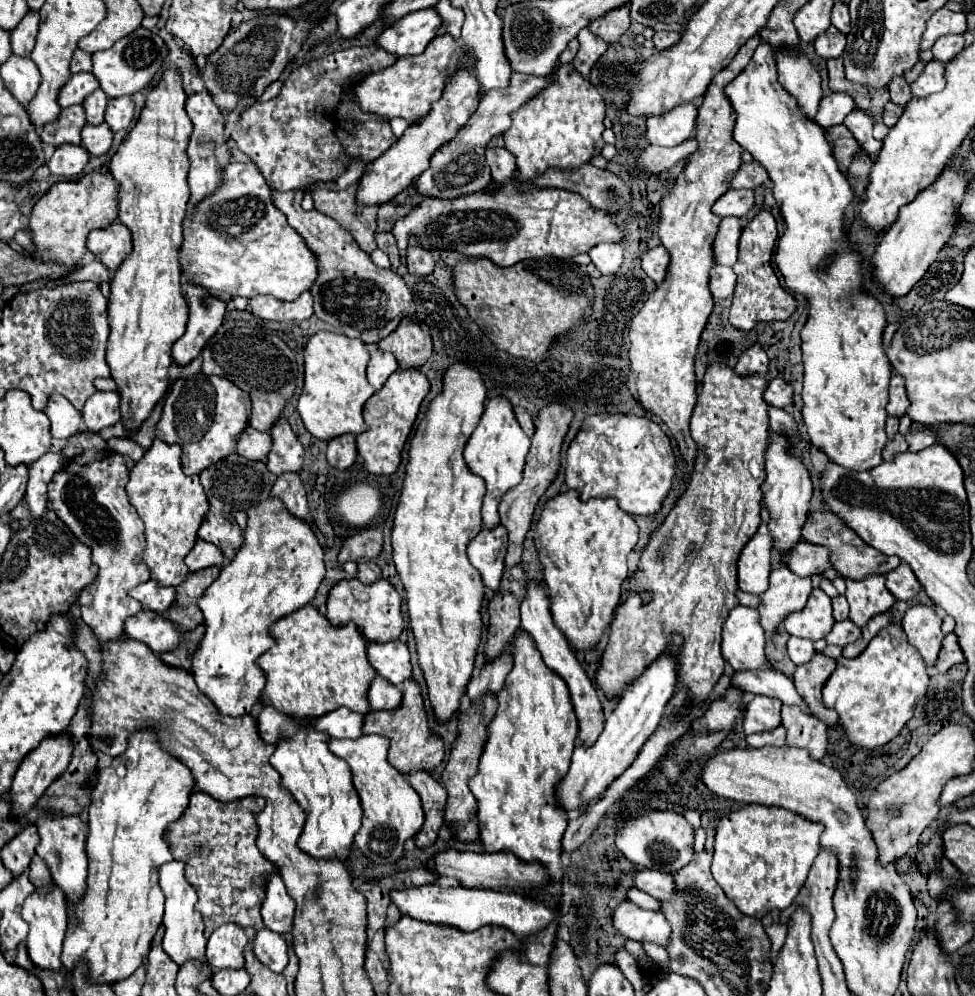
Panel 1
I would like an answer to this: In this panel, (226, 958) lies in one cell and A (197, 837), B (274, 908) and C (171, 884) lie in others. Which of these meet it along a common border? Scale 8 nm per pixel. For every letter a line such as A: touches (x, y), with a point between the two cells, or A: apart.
A: touches (226, 923)
B: apart
C: touches (205, 948)

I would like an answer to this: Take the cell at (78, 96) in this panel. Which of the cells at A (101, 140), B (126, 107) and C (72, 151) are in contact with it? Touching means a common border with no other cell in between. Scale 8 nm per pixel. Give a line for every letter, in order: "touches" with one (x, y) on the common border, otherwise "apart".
A: apart
B: apart
C: apart

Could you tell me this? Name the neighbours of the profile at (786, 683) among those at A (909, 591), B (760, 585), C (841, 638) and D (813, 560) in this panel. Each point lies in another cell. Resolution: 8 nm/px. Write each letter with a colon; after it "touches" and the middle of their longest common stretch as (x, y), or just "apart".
A: apart
B: apart
C: apart
D: apart

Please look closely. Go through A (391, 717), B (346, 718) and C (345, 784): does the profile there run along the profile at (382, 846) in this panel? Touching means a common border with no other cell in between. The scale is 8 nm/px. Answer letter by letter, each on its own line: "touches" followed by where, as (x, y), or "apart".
A: touches (387, 751)
B: touches (347, 737)
C: touches (352, 783)

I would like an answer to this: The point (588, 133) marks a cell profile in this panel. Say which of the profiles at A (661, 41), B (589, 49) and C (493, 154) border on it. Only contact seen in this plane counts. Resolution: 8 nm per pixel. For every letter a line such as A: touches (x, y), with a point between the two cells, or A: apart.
A: apart
B: touches (578, 72)
C: touches (515, 157)

